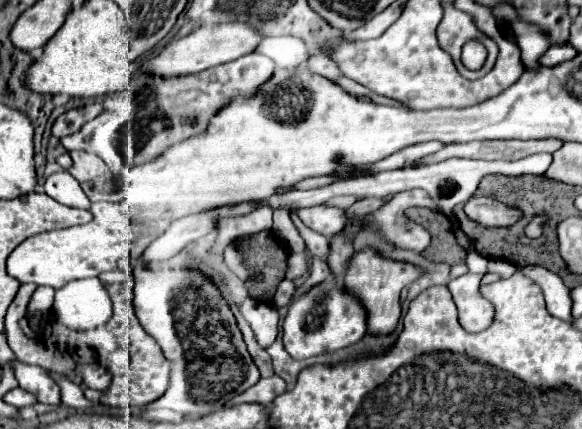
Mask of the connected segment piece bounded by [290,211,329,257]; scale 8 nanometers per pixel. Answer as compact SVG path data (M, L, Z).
M295 211L290 213L291 220L298 229L300 235L305 241L306 248L309 249L313 257L327 257L329 254L329 240L313 230L306 227Z

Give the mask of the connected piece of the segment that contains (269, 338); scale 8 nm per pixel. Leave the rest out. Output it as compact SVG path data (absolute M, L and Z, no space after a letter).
M250 298L240 306L240 312L252 326L260 346L268 348L278 334L278 310L274 310L272 306L266 306L260 300Z

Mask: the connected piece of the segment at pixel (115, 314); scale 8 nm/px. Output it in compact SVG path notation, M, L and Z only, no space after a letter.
M126 280L122 284L104 284L108 296L112 300L112 316L106 324L94 330L70 330L56 320L56 314L46 312L44 322L40 326L40 342L52 346L60 352L70 352L74 348L92 348L98 356L98 362L106 366L112 376L110 386L106 388L104 396L100 398L102 404L114 408L142 408L154 400L158 400L170 384L170 360L162 354L158 342L142 328L134 314L134 280Z

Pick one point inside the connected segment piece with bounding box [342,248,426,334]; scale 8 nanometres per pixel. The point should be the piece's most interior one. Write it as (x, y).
(376, 280)

